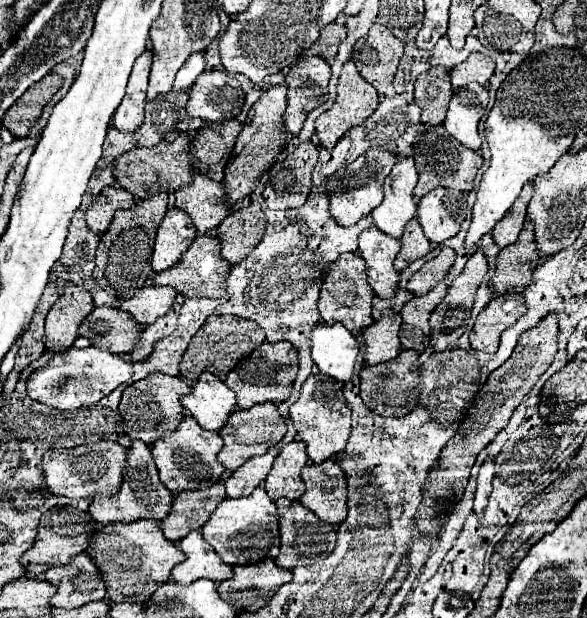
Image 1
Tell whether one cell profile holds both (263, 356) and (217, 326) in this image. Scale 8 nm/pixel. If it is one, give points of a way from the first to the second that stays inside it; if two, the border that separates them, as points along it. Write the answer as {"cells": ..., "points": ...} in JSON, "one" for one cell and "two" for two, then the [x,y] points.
{"cells":"two","points":[[223,380],[244,357],[252,354],[254,349],[259,347],[265,340]]}

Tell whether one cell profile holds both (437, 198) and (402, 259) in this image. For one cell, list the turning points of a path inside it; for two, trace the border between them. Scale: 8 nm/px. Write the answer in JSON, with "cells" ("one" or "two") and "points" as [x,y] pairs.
{"cells":"two","points":[[416,216],[418,223],[420,223],[422,229],[424,230],[424,233],[426,234],[426,237],[431,241],[432,247]]}

